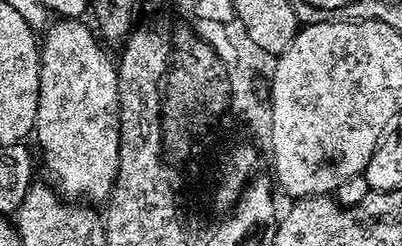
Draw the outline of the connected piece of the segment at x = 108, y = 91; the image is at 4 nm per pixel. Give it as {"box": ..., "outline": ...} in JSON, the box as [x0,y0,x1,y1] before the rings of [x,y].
{"box":[33,19,119,203],"outline":[[[55,19],[46,26],[45,34],[41,37],[41,48],[39,50],[39,102],[37,103],[37,115],[35,116],[35,127],[33,130],[34,140],[39,140],[39,149],[43,152],[43,161],[47,164],[47,173],[50,184],[64,198],[82,199],[87,203],[106,202],[111,195],[111,188],[115,186],[115,176],[117,175],[117,159],[119,158],[119,92],[117,91],[117,79],[119,71],[114,60],[107,58],[105,50],[99,46],[100,38],[93,32],[90,24],[82,25],[84,22],[79,19]]]}

